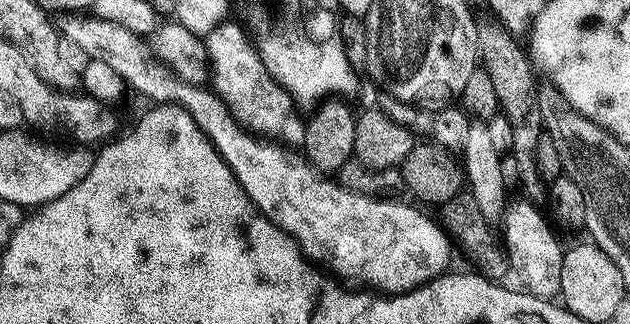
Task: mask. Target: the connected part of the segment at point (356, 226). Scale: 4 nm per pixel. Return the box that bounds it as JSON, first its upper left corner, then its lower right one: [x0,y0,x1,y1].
[61,16,452,296]

